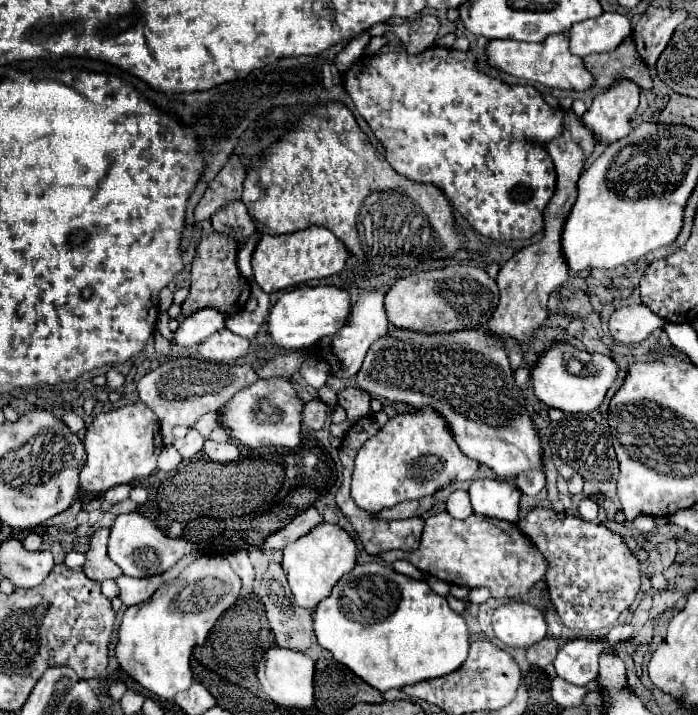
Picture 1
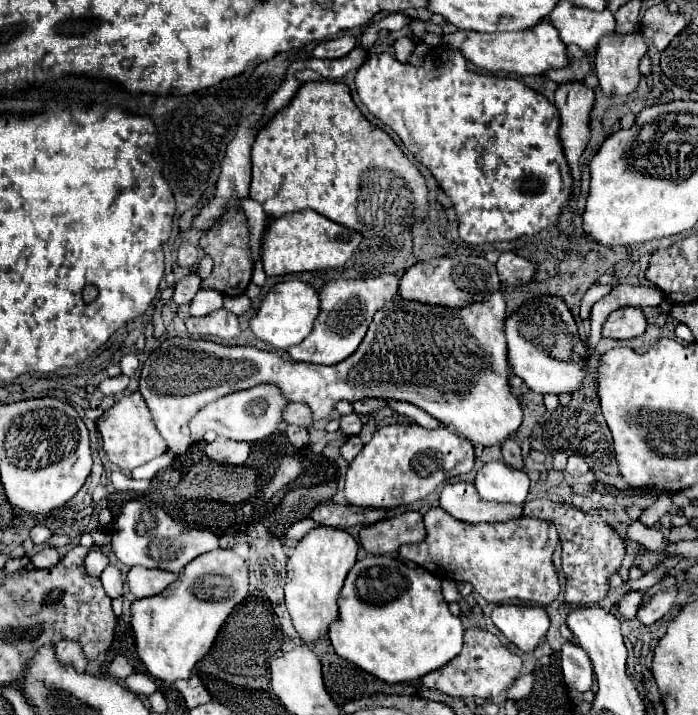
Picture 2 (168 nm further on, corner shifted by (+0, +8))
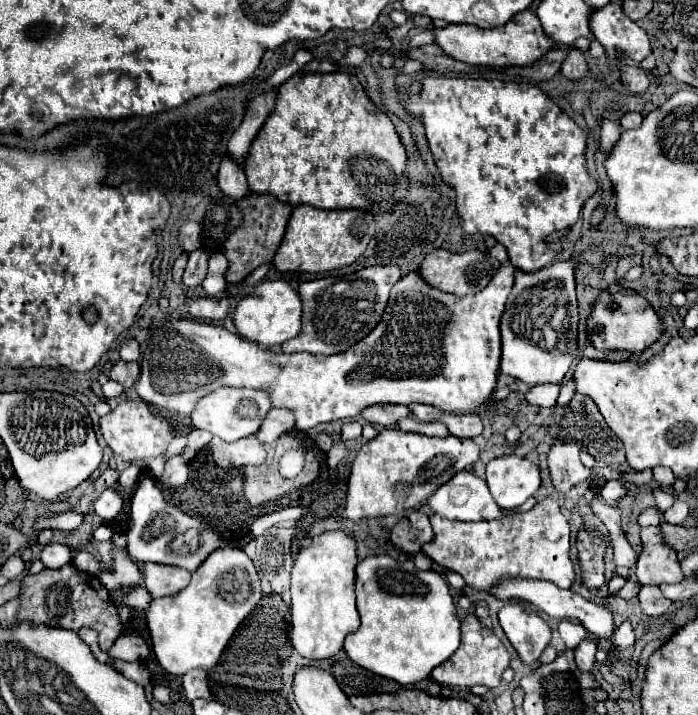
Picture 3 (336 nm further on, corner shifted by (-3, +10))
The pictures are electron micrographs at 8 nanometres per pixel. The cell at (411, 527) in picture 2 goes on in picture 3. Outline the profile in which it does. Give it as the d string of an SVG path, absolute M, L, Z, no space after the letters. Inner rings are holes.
M412 512L412 514L404 516L390 530L390 542L406 554L420 552L422 544L430 542L432 538L434 538L434 532L432 532L430 520L424 512Z

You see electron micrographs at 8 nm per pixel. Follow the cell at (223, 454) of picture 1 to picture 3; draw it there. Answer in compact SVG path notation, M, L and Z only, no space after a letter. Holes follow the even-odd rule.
M248 436L232 444L220 438L214 438L212 458L220 468L244 468L250 464L262 464L266 458L266 450L256 436Z

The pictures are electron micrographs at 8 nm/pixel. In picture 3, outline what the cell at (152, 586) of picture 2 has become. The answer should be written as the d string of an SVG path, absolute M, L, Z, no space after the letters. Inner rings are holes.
M144 564L144 588L152 598L178 594L190 582L190 572L176 566L164 564Z

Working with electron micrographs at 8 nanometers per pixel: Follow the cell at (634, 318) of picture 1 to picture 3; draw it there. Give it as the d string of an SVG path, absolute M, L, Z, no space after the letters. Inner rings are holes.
M600 292L590 318L586 320L588 338L598 350L628 350L628 352L642 352L660 336L660 318L646 302L644 296L622 296L622 294L608 294Z

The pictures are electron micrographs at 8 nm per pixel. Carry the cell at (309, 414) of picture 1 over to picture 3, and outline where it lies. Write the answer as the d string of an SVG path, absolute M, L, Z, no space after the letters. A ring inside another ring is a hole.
M272 408L268 416L264 418L260 430L258 430L258 440L260 442L274 442L278 436L290 432L294 428L294 414L292 410L284 408Z

